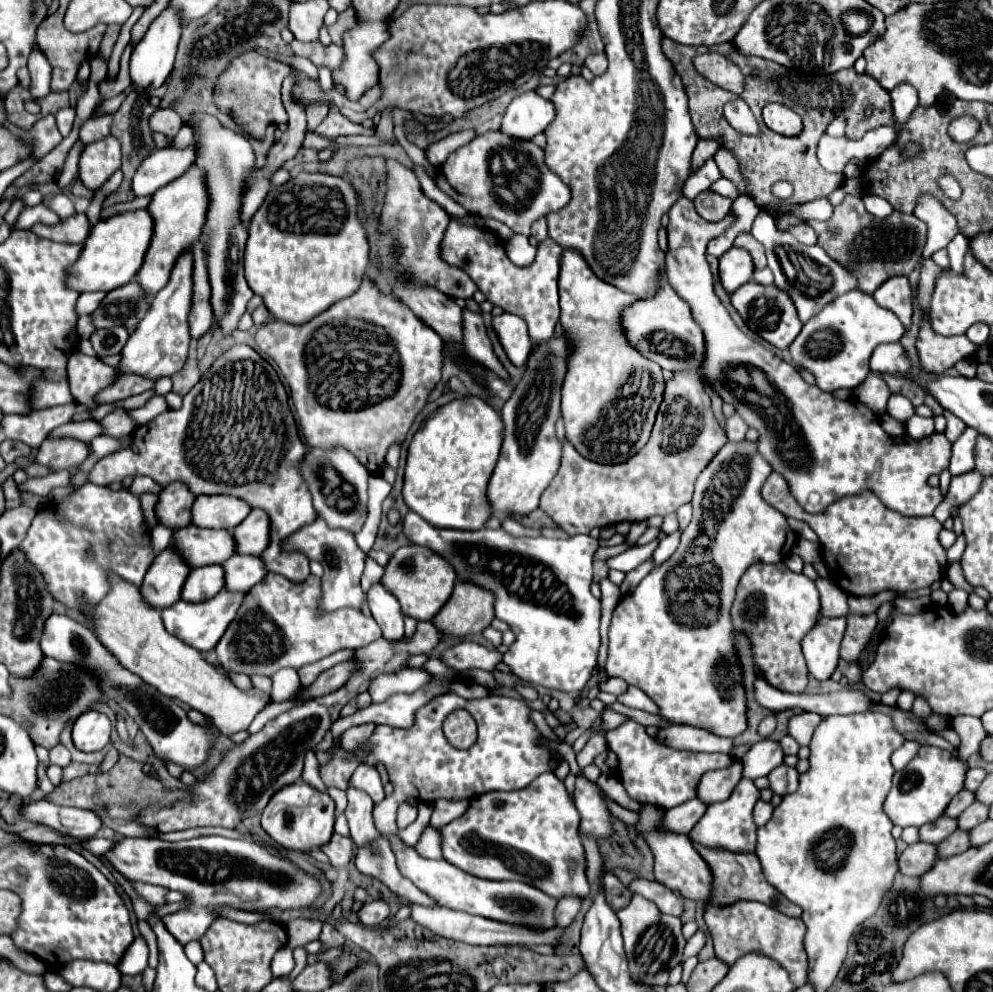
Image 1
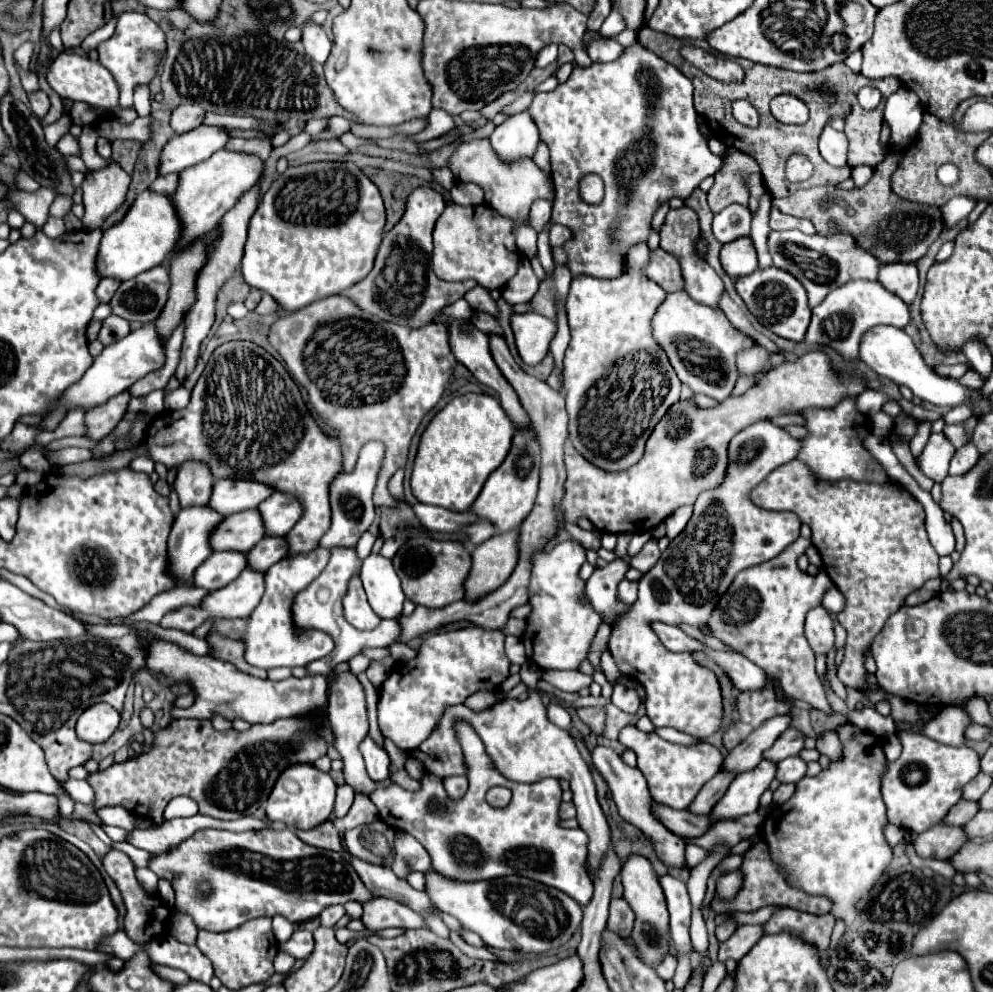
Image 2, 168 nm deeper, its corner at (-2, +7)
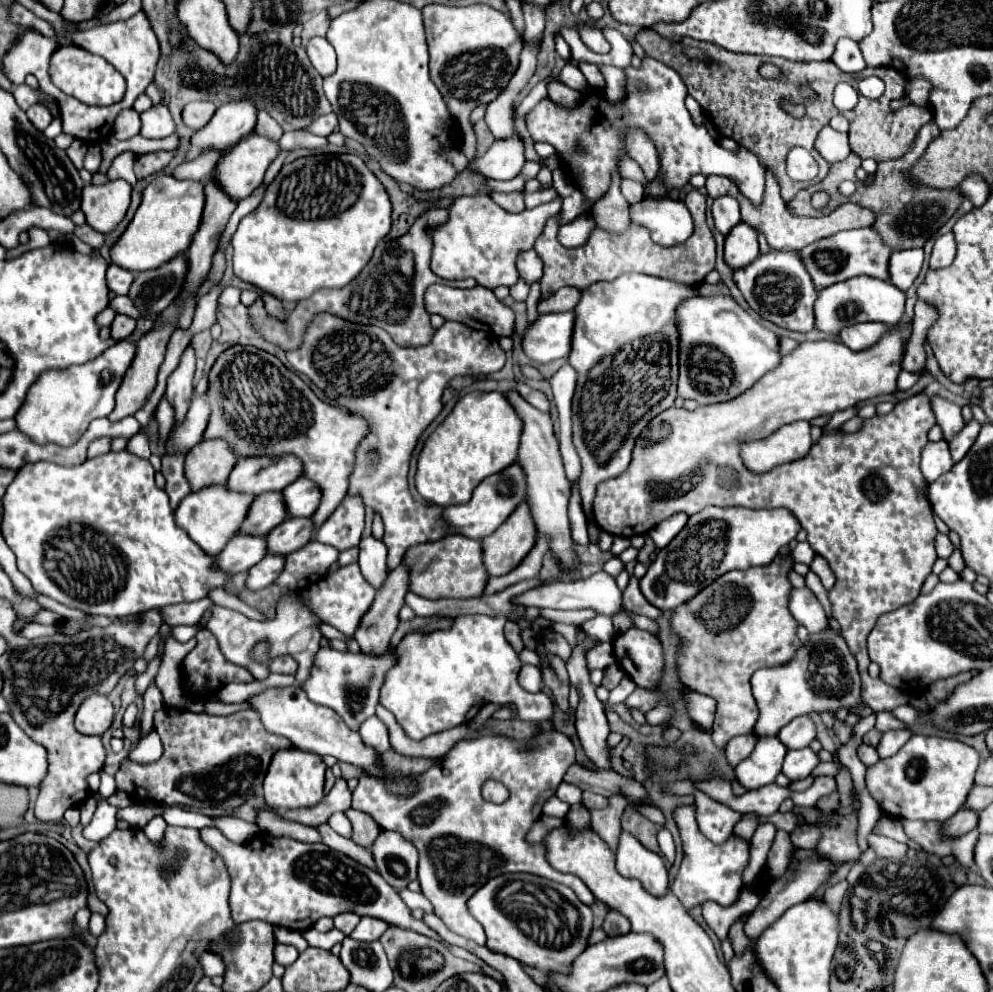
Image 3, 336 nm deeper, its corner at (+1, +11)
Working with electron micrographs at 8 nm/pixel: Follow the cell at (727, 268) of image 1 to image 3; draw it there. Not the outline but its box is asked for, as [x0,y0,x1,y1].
[724,222,758,270]

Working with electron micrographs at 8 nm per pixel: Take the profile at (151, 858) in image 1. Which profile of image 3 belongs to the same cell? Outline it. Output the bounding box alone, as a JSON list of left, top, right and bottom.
[198,826,442,942]

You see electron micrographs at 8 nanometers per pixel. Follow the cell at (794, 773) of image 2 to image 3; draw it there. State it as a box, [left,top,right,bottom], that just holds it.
[782,748,818,780]

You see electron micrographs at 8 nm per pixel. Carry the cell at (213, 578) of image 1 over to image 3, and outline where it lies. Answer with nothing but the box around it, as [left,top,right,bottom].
[214,534,266,574]

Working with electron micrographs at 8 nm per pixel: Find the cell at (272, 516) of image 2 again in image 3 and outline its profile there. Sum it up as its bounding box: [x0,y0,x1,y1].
[282,478,320,518]

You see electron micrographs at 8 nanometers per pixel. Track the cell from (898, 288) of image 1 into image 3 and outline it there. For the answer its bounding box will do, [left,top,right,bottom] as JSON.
[888,250,924,292]

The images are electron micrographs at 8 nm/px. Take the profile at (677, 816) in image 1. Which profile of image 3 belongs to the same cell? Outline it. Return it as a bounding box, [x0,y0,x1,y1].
[726,734,756,768]

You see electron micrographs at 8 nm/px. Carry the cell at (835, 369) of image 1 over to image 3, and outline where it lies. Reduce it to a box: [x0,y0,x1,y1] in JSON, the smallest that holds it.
[814,276,904,336]

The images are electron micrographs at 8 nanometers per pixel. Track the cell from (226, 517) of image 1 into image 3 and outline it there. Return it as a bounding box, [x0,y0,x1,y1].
[226,458,302,496]

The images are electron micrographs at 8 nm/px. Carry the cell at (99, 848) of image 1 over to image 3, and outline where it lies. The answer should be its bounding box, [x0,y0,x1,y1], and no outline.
[142,816,168,846]

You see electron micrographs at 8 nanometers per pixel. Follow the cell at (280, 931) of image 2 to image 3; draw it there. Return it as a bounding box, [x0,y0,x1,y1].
[274,926,308,952]

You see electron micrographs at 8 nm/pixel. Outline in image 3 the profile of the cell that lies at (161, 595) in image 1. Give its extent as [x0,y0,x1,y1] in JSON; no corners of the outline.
[174,484,254,556]

